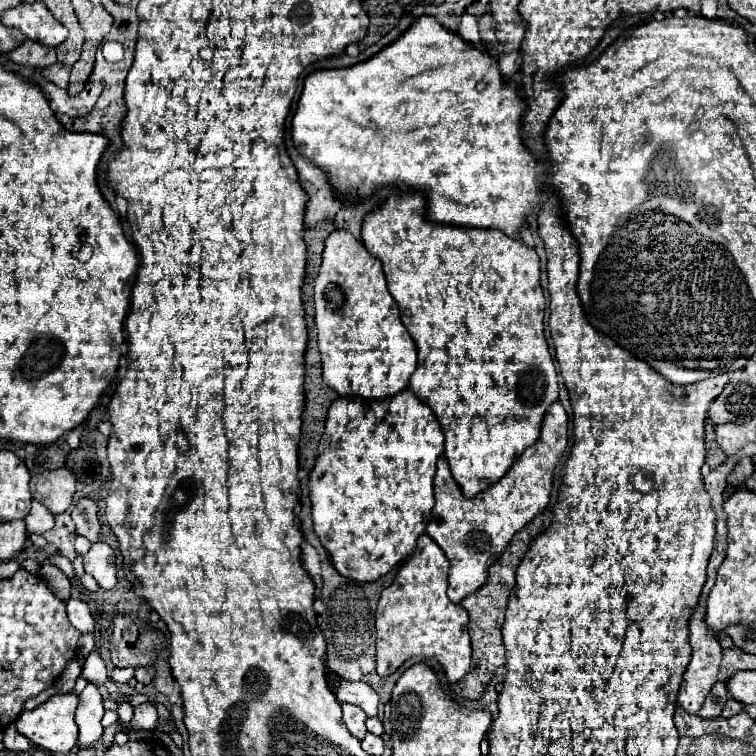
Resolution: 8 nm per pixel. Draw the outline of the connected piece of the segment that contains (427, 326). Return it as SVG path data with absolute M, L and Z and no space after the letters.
M418 192L414 194L400 194L400 196L390 196L382 208L374 210L372 214L366 216L364 228L362 228L362 242L366 250L376 256L386 274L388 290L392 298L396 300L400 312L402 312L402 322L406 324L408 334L416 342L418 348L418 368L410 378L410 390L416 394L420 402L432 408L432 412L438 418L438 424L444 434L444 456L450 464L452 476L462 488L462 494L466 498L474 498L478 492L484 492L492 484L496 484L518 460L518 456L528 448L538 442L542 420L546 410L558 400L558 374L554 368L554 360L550 356L550 348L544 336L544 308L546 300L540 288L540 266L538 266L538 254L528 248L522 240L514 240L506 236L504 232L498 230L480 230L480 228L460 228L460 226L446 226L446 224L436 224L424 218L424 196Z

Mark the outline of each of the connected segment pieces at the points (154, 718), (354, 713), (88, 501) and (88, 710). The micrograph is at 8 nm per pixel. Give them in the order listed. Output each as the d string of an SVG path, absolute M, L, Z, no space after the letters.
M144 702L134 708L134 718L128 728L132 730L154 730L158 724L158 714L152 702Z
M342 704L342 712L344 712L344 724L350 730L350 734L356 736L358 740L362 740L364 734L366 734L366 726L364 726L366 714L364 714L364 710L358 708L358 706L352 706L352 704Z
M80 498L74 504L72 520L76 524L76 532L80 536L86 536L90 542L98 542L102 524L98 520L98 506L92 498Z
M88 684L84 692L78 696L80 704L76 708L76 724L80 728L78 746L90 748L102 736L102 716L104 716L104 700L100 696L98 686Z

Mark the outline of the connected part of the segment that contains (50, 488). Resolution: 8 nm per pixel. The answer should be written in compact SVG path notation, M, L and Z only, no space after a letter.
M68 468L46 470L34 474L30 480L32 498L44 504L52 514L62 514L72 504L76 492L76 476Z

